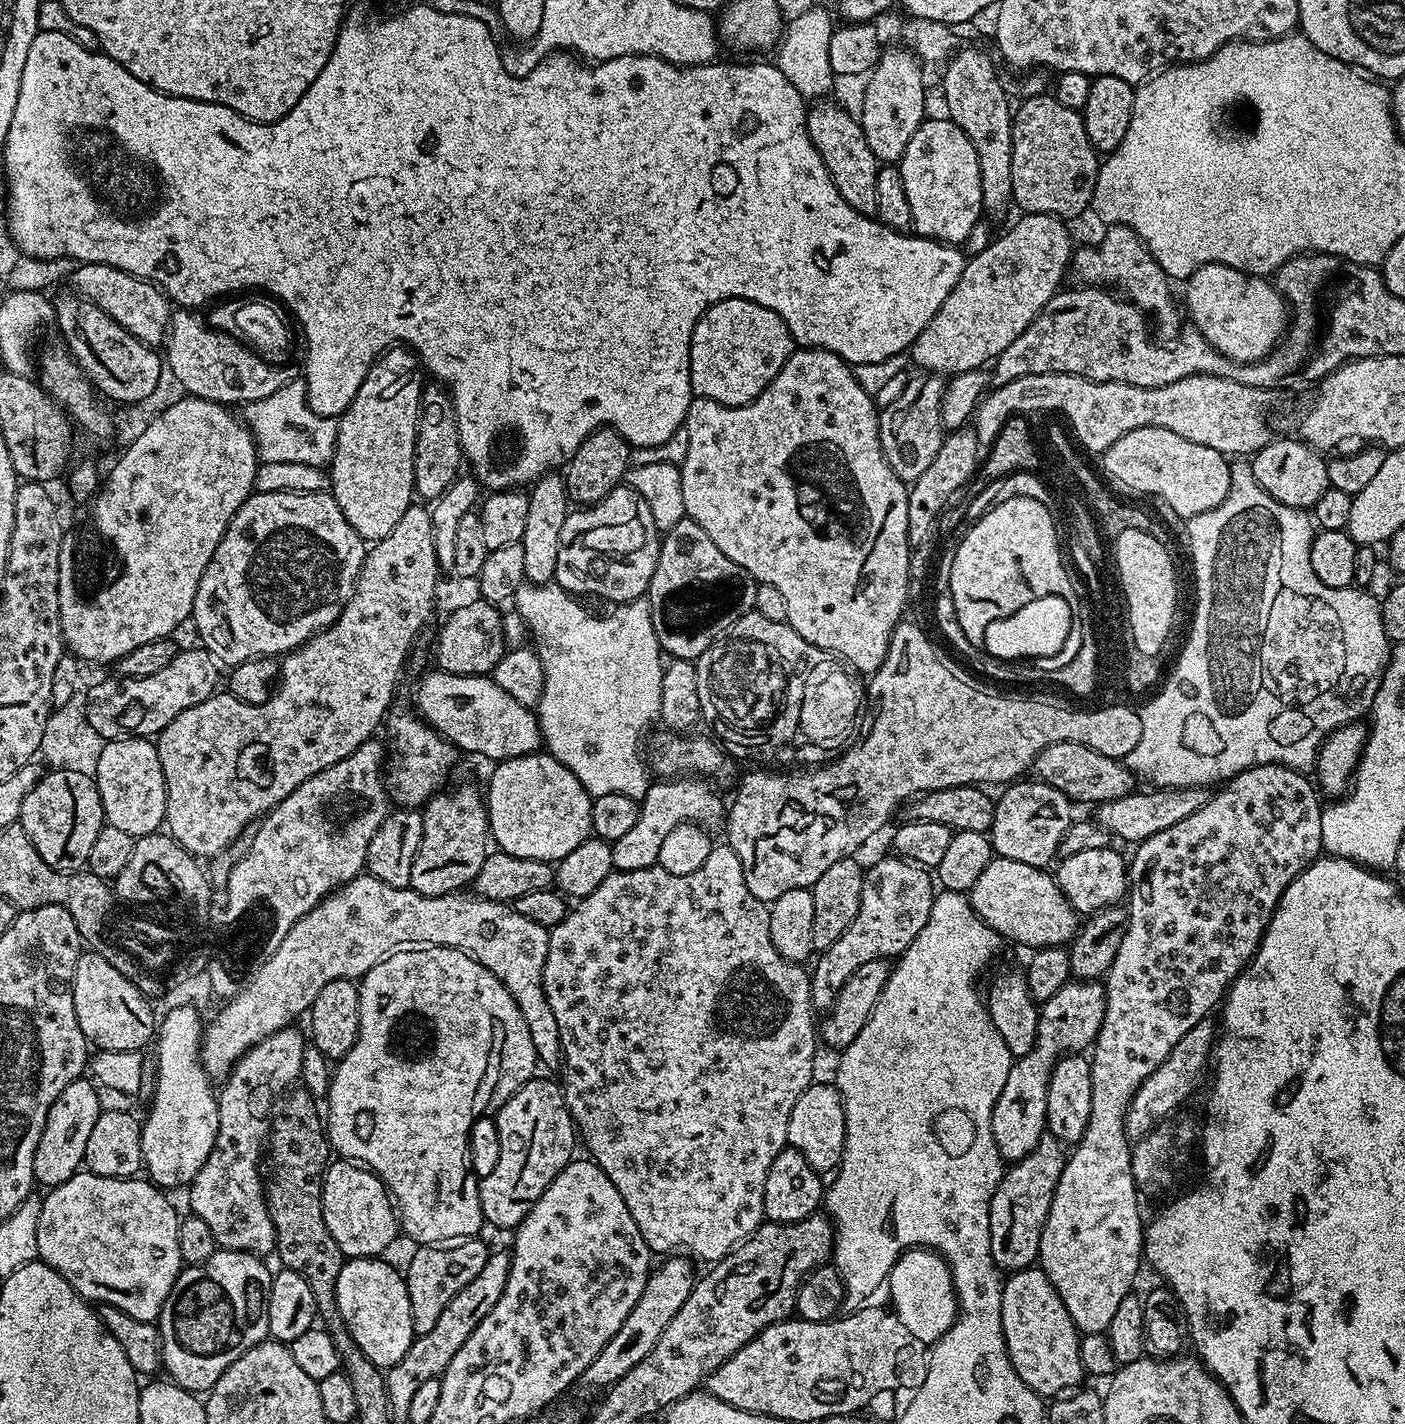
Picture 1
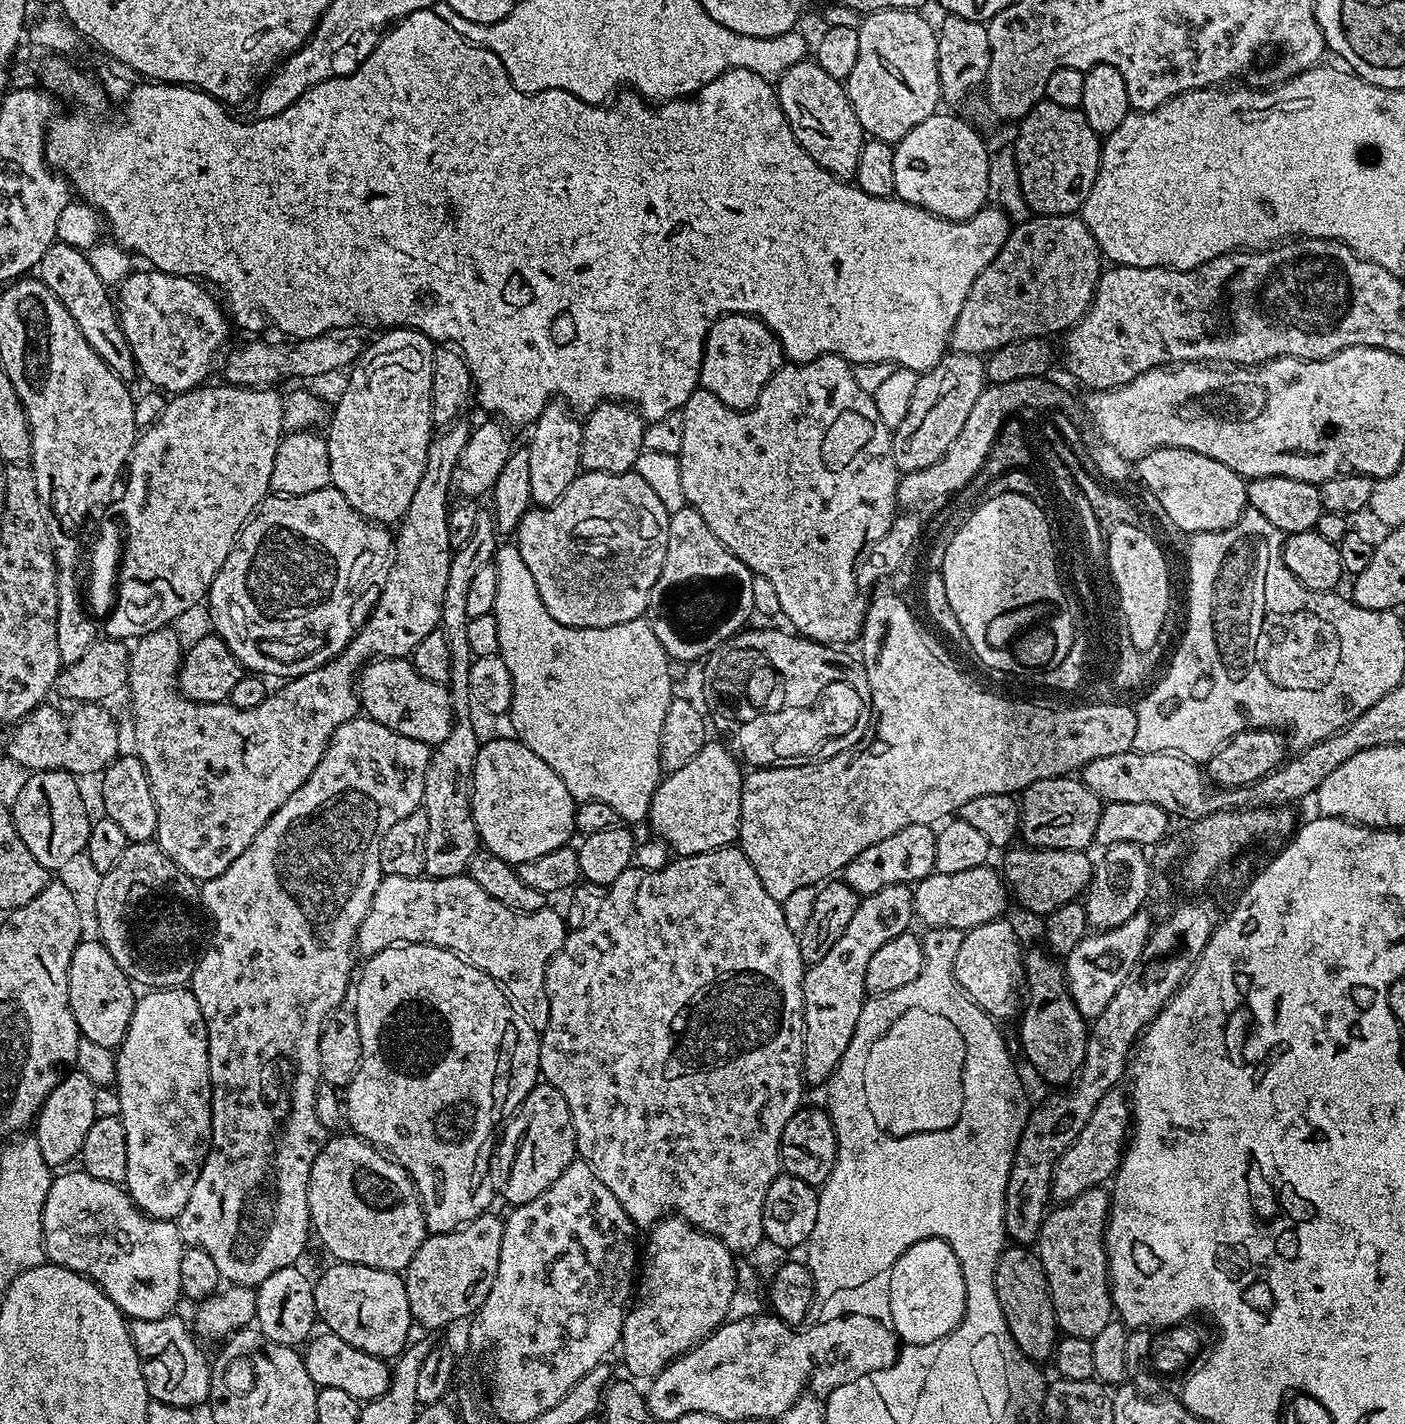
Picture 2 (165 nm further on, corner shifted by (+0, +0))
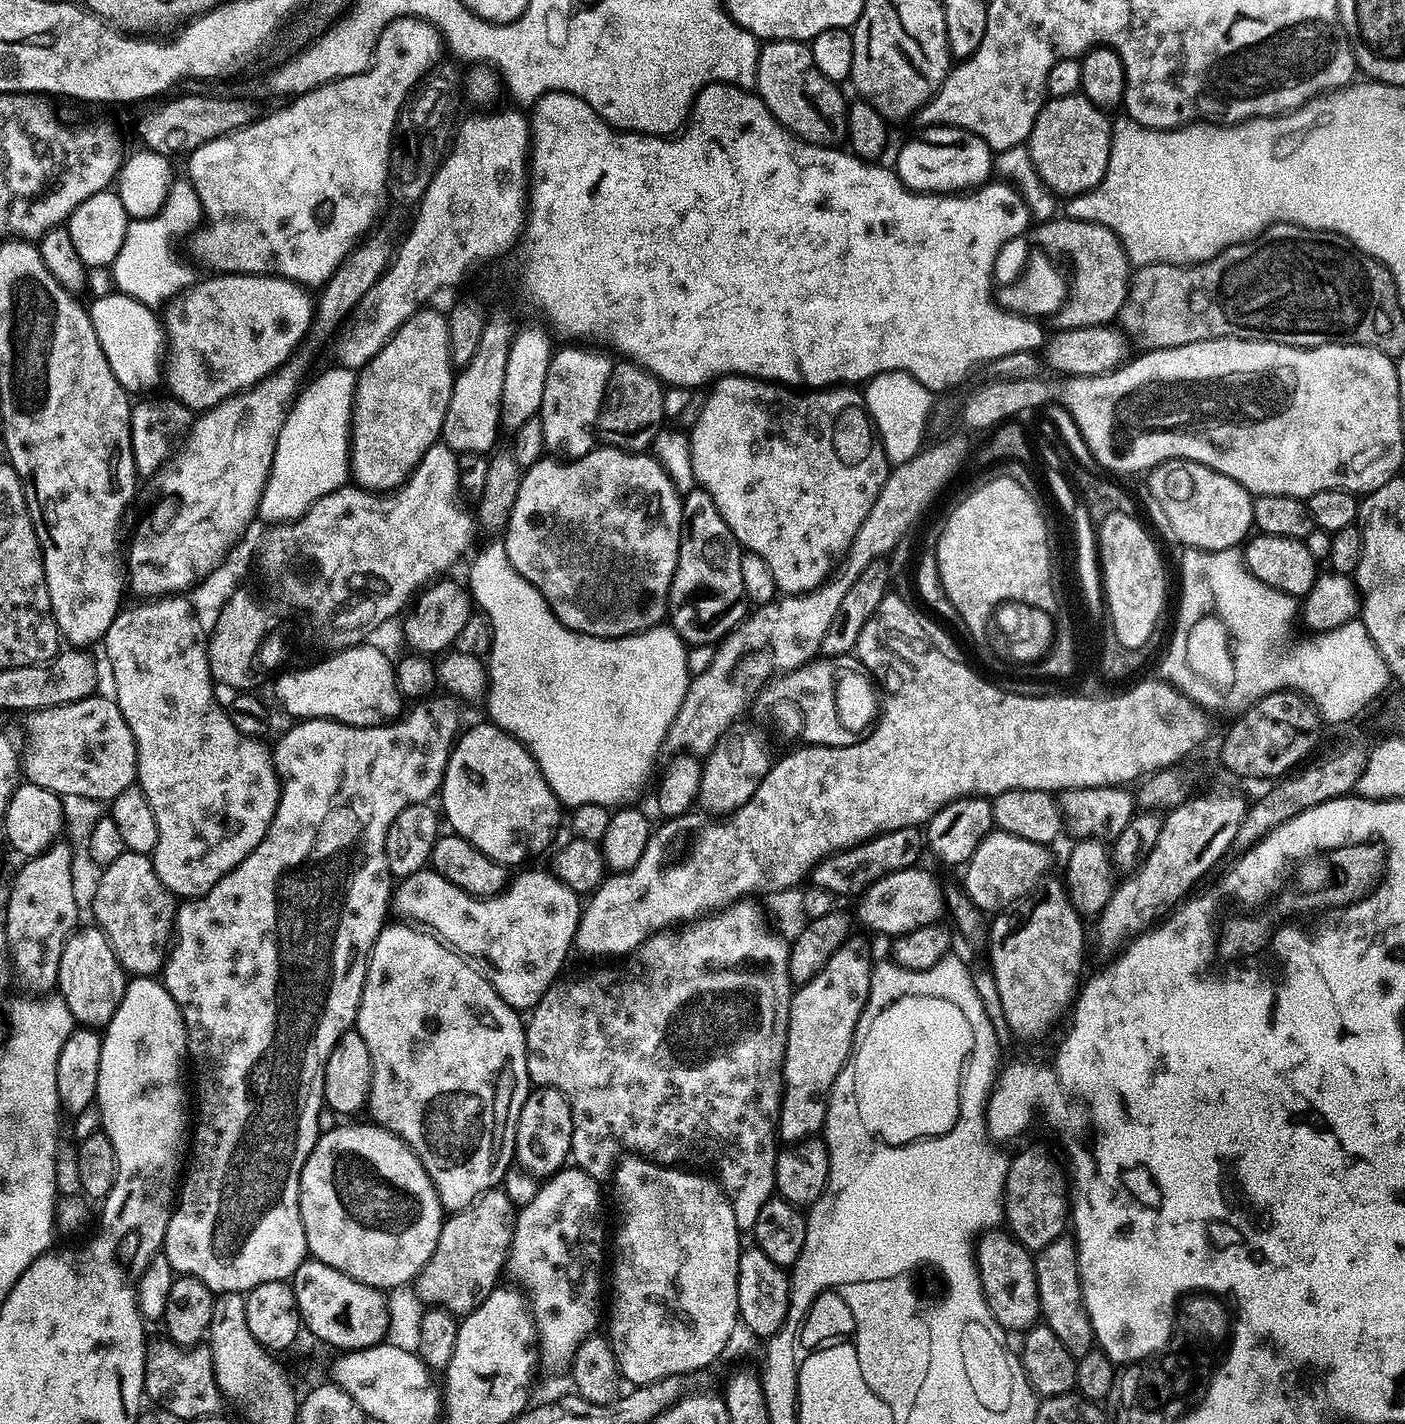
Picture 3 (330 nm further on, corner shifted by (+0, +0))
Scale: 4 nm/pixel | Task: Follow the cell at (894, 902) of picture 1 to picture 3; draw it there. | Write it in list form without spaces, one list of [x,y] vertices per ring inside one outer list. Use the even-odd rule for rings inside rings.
[[[852,942],[845,943],[837,950],[810,978],[810,982],[799,985],[793,991],[792,1004],[788,1008],[788,1041],[784,1055],[784,1096],[780,1099],[780,1123],[778,1136],[781,1141],[807,1139],[819,1133],[824,1127],[824,1119],[828,1113],[828,1093],[831,1092],[838,1074],[844,1069],[844,1064],[852,1054],[856,1038],[856,1027],[860,1021],[862,1010],[868,1001],[872,989],[872,973],[874,963],[860,948],[855,948]]]

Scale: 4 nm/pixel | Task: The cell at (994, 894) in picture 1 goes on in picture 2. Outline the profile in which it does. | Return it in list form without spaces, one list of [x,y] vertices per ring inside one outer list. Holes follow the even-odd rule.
[[[989,866],[961,870],[959,874],[933,871],[931,876],[917,880],[912,888],[912,910],[917,921],[929,928],[958,928],[967,930],[1003,917],[1004,892],[1002,876]]]

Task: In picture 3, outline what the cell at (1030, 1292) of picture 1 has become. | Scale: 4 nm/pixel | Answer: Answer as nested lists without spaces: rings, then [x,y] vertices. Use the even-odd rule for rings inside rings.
[[[989,1230],[979,1237],[974,1248],[976,1269],[980,1272],[986,1302],[1000,1327],[1009,1333],[1024,1334],[1041,1319],[1036,1262],[1033,1253],[1011,1231],[1000,1231]]]

